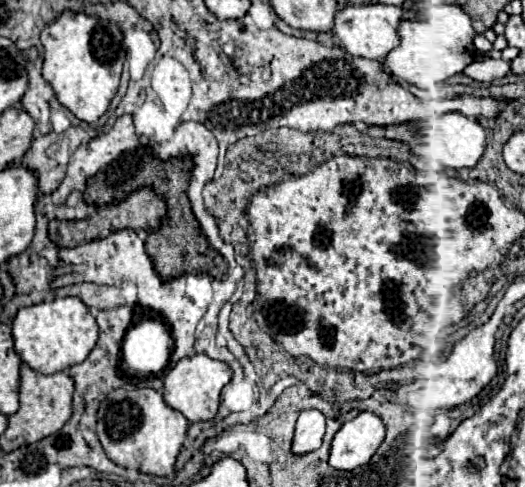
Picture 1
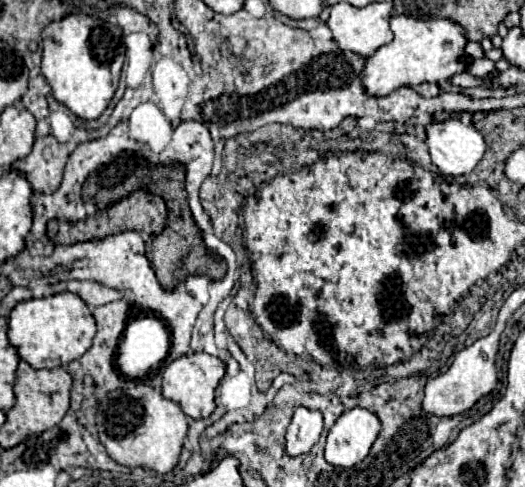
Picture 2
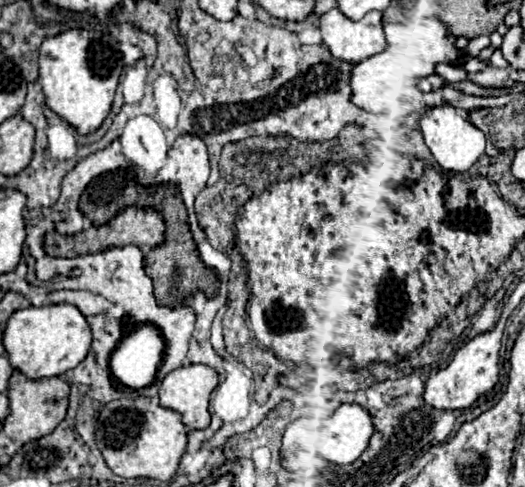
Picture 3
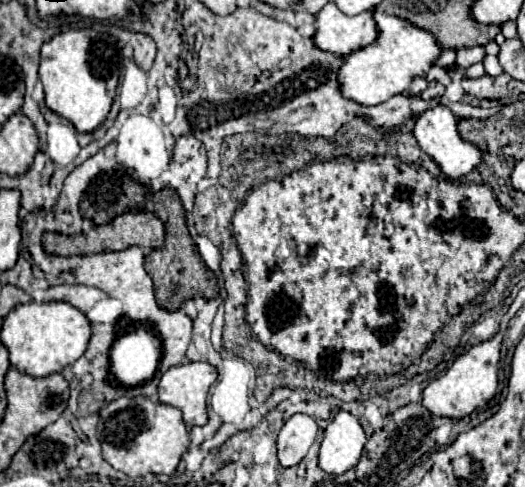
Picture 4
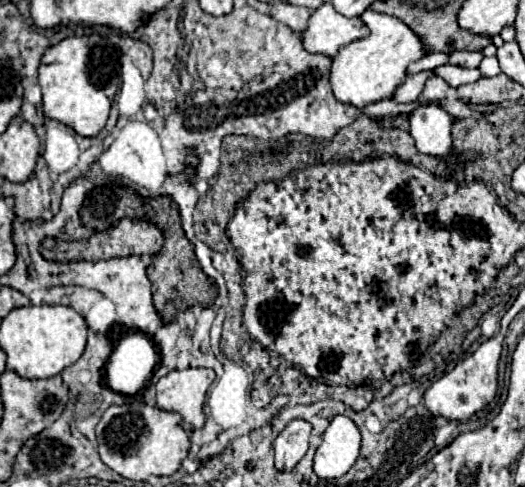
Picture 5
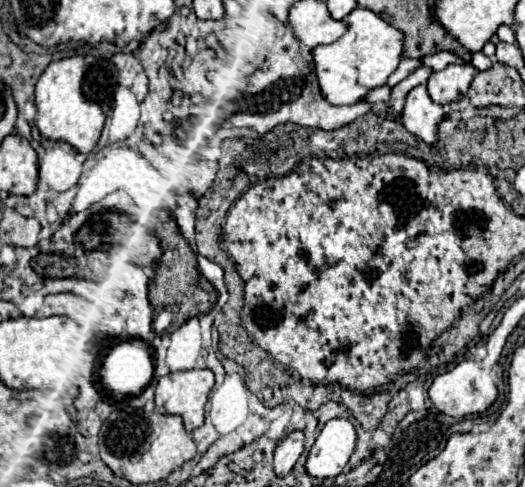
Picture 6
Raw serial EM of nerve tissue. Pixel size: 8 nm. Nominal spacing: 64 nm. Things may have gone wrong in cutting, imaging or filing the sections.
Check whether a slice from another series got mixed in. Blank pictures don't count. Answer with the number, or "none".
none

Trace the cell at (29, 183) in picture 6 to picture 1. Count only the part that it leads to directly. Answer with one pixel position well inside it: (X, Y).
(10, 138)

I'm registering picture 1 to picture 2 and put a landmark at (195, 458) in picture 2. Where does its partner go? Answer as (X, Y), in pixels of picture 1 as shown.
(195, 465)

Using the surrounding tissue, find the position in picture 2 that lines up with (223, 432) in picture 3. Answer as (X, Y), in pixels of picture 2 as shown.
(224, 425)

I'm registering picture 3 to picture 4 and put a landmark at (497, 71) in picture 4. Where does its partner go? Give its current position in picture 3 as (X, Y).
(498, 64)

